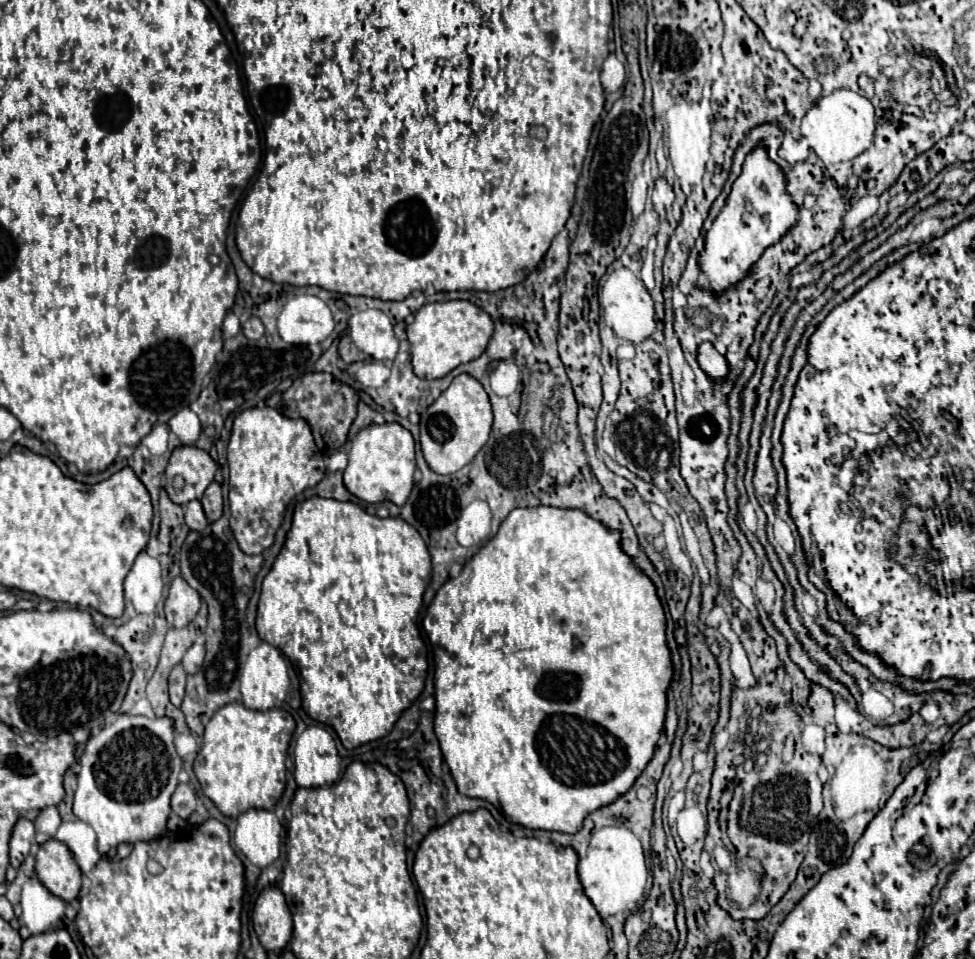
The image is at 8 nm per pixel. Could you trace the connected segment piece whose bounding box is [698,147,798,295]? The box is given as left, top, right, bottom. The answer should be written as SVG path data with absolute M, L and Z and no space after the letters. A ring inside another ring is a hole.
M766 147L752 149L742 165L742 173L732 185L732 191L722 207L720 215L714 219L710 231L706 233L706 243L698 255L698 265L702 275L706 275L708 289L722 295L730 285L742 281L762 253L778 243L796 225L798 207L786 189L784 171L768 157Z

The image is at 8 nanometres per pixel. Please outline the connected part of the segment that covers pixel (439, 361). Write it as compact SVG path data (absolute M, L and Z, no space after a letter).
M456 299L456 301L424 305L414 315L414 321L408 325L406 333L412 351L414 373L420 379L440 379L446 373L450 373L454 367L478 359L484 353L494 333L494 321L478 305Z

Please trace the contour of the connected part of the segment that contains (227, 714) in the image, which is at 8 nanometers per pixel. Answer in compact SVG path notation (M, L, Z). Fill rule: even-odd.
M228 703L214 713L204 731L194 773L204 793L226 817L238 817L252 807L274 809L286 789L284 763L294 729L294 717L282 709L254 711L242 703Z

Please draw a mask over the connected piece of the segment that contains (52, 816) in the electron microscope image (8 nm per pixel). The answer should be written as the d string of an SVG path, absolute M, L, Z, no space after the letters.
M46 807L40 811L40 815L36 817L34 825L36 825L36 831L38 833L46 833L48 837L52 837L56 833L56 827L60 827L62 819L58 815L58 809L56 807Z

